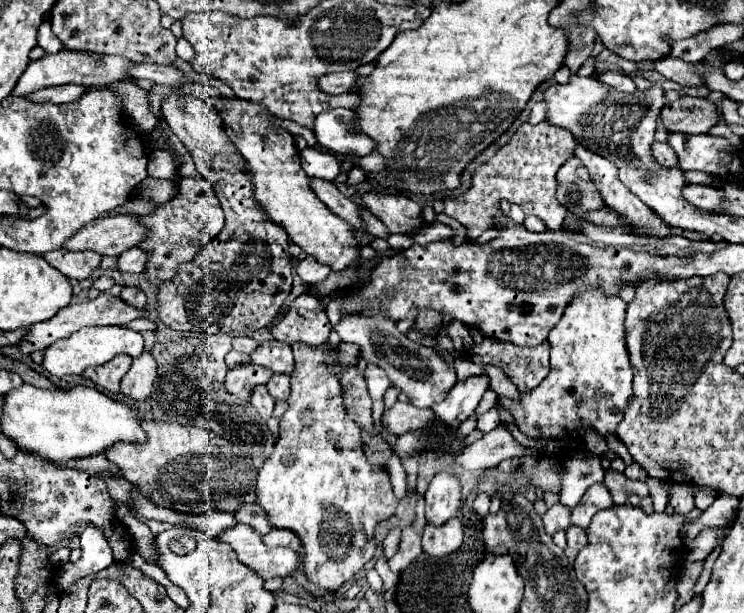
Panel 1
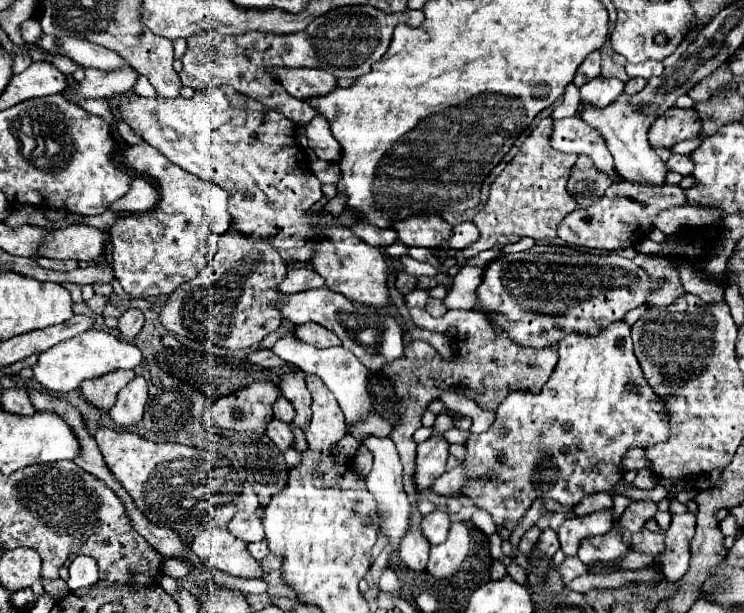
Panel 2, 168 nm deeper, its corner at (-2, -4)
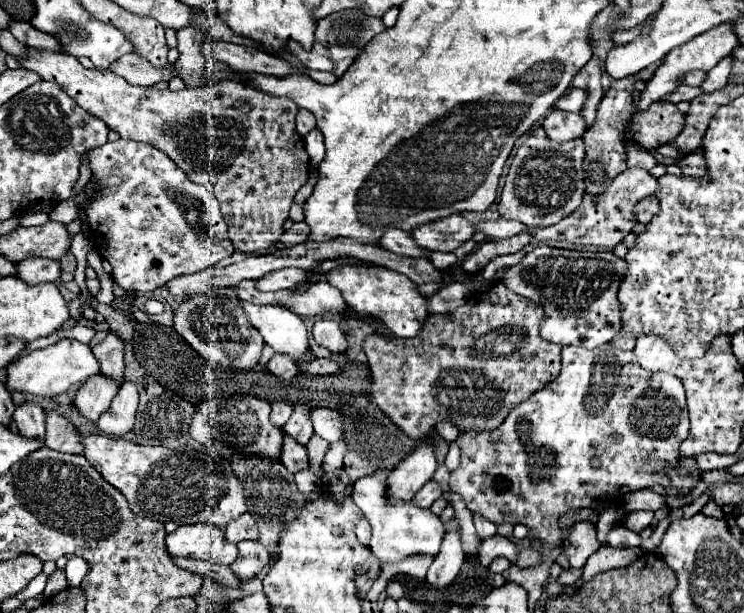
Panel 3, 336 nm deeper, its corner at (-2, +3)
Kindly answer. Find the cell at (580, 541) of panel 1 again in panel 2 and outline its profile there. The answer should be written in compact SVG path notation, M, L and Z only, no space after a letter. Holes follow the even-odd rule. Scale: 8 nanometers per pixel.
M611 530L607 534L601 536L593 536L583 540L583 544L579 546L579 560L585 566L591 566L595 562L611 562L611 560L619 560L623 558L627 552L631 550L631 544L627 544L621 536L621 532Z

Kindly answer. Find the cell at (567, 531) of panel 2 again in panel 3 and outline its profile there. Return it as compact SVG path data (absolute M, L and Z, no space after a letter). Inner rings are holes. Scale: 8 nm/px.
M589 521L575 523L569 529L569 535L563 543L563 549L565 549L565 555L567 555L571 567L583 567L585 561L589 559L589 555L595 553L599 547L601 547L601 543L597 541L597 529Z

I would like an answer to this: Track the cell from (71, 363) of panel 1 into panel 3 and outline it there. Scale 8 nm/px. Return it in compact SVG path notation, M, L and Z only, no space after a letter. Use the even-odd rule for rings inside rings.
M59 339L57 343L37 349L25 357L21 357L17 363L7 367L7 389L9 391L23 391L43 397L55 397L59 393L65 393L71 385L87 381L87 377L93 377L101 373L101 363L93 355L93 349L89 343L81 343L75 339Z

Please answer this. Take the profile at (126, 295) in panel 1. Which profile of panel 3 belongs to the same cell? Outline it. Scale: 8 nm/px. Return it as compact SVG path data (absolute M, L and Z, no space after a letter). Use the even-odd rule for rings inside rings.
M109 331L107 337L99 345L95 345L95 357L99 357L99 361L103 361L103 369L101 369L103 375L109 375L115 379L123 377L125 343L115 331Z

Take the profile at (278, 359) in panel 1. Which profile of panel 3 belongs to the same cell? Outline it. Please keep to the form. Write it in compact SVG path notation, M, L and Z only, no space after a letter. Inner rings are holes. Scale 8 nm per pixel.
M301 403L293 405L293 415L283 427L283 431L291 435L295 441L299 441L301 445L305 445L313 435L313 423L309 413L311 413L309 405L301 405Z

